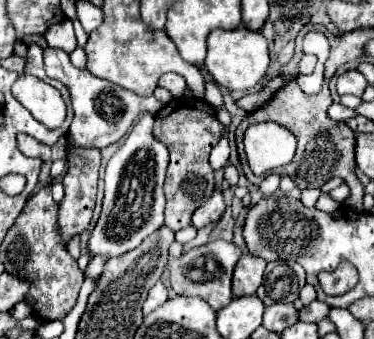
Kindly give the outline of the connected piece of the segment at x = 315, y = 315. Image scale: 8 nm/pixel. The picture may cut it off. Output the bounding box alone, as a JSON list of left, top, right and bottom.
[299,300,329,322]

